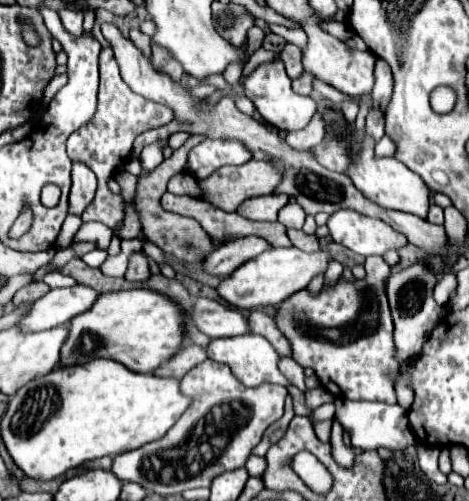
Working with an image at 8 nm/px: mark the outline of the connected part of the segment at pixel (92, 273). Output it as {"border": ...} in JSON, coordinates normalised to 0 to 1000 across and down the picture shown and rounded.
{"border":[[[156,517],[147,529],[139,529],[130,537],[139,549],[160,553],[164,565],[186,569],[194,577],[203,577],[207,585],[232,585],[232,581],[254,581],[254,577],[279,577],[284,565],[267,561],[267,557],[237,557],[224,553],[211,537],[181,529],[173,517]]]}

